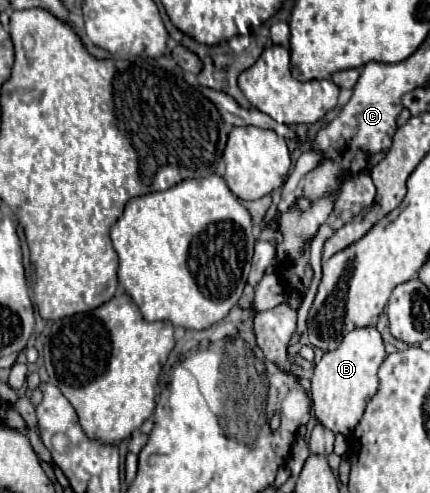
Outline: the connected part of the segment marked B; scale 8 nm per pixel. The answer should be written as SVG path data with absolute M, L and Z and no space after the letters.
M375 326L351 330L335 350L325 352L315 364L315 374L311 378L311 400L317 422L323 422L323 426L335 434L349 436L363 416L363 406L377 392L377 370L385 356L383 338Z

